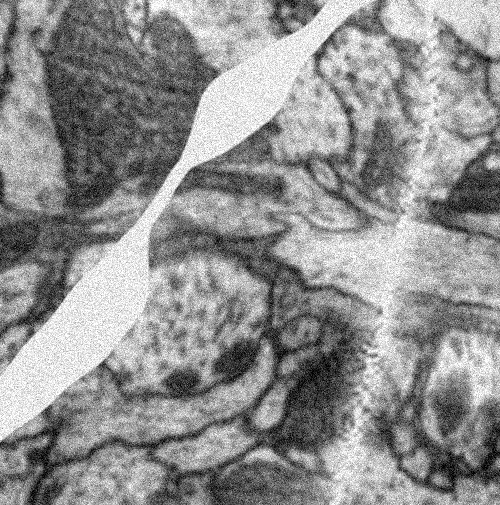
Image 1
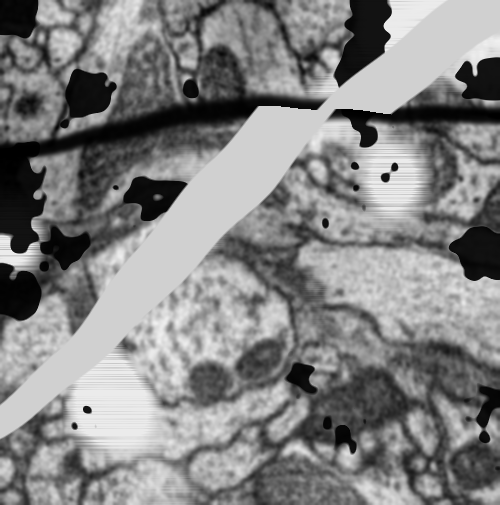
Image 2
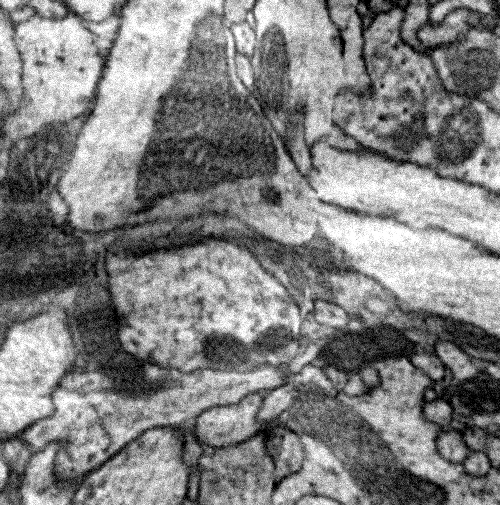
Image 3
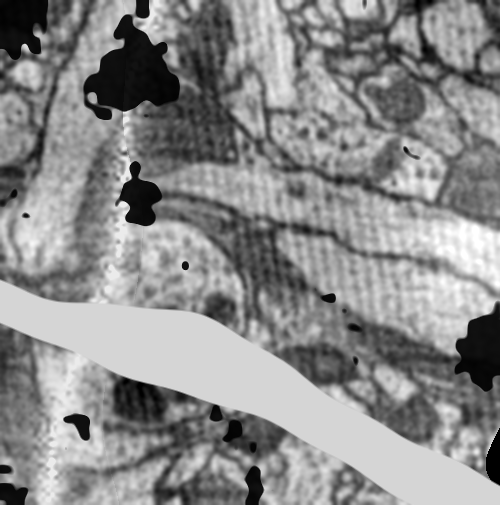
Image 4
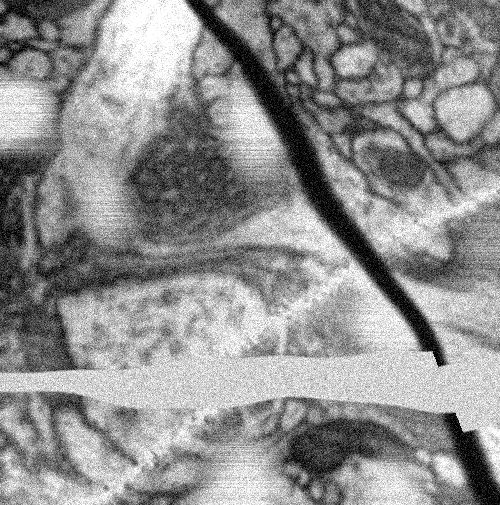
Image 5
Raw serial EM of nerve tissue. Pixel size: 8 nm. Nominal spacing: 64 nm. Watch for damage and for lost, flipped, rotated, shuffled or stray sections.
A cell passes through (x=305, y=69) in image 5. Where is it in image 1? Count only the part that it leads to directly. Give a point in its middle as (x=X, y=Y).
(x=396, y=166)

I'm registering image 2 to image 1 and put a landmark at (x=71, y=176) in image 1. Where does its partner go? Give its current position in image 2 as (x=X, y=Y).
(x=79, y=181)

